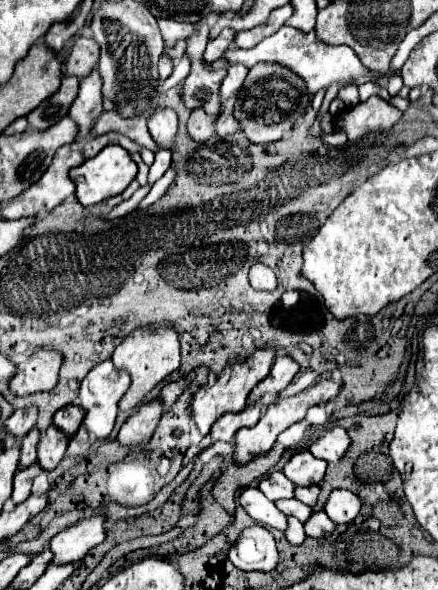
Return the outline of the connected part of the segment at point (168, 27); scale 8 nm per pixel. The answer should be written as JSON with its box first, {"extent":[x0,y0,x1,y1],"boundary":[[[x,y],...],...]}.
{"extent":[159,20,197,48],"boundary":[[[159,20],[159,28],[167,48],[175,48],[177,40],[187,40],[193,32],[197,32],[195,24],[179,24],[175,20]]]}

